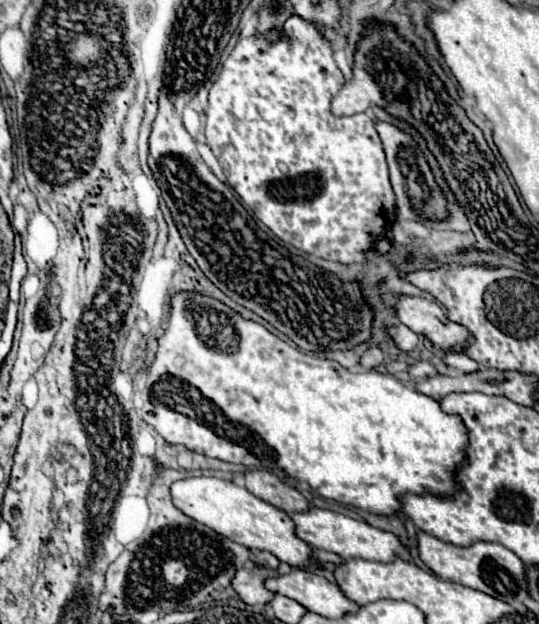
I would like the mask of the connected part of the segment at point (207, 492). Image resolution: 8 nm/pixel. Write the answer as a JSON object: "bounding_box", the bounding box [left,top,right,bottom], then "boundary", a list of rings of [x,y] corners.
{"bounding_box":[171,476,311,566],"boundary":[[[189,476],[171,484],[173,504],[189,518],[201,522],[223,538],[229,538],[237,544],[243,544],[253,550],[267,550],[275,554],[281,562],[289,566],[311,564],[311,548],[295,536],[295,526],[283,510],[259,500],[247,488],[235,486],[229,480],[207,478],[207,476]]]}

